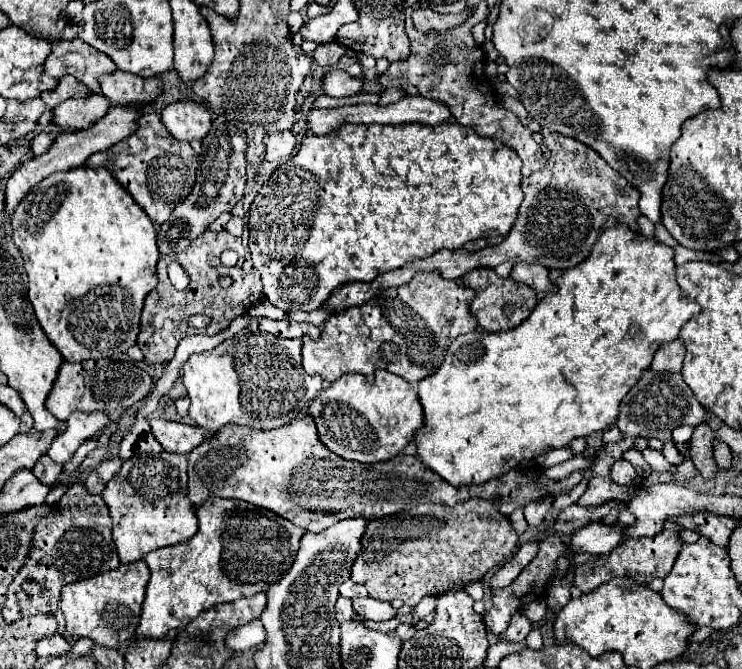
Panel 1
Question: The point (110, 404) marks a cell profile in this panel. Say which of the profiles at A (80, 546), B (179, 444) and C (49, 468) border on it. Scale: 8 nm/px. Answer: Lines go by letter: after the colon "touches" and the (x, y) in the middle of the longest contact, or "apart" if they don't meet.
A: apart
B: apart
C: apart

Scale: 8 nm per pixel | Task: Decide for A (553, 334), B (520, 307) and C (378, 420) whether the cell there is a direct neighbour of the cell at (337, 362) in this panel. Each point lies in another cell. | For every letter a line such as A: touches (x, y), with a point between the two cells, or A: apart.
A: touches (444, 356)
B: touches (470, 301)
C: touches (373, 376)

